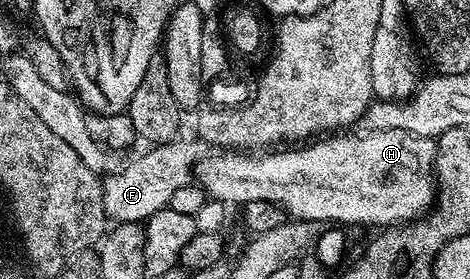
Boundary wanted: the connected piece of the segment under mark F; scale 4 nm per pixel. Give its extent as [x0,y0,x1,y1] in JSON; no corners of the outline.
[101,139,207,222]

